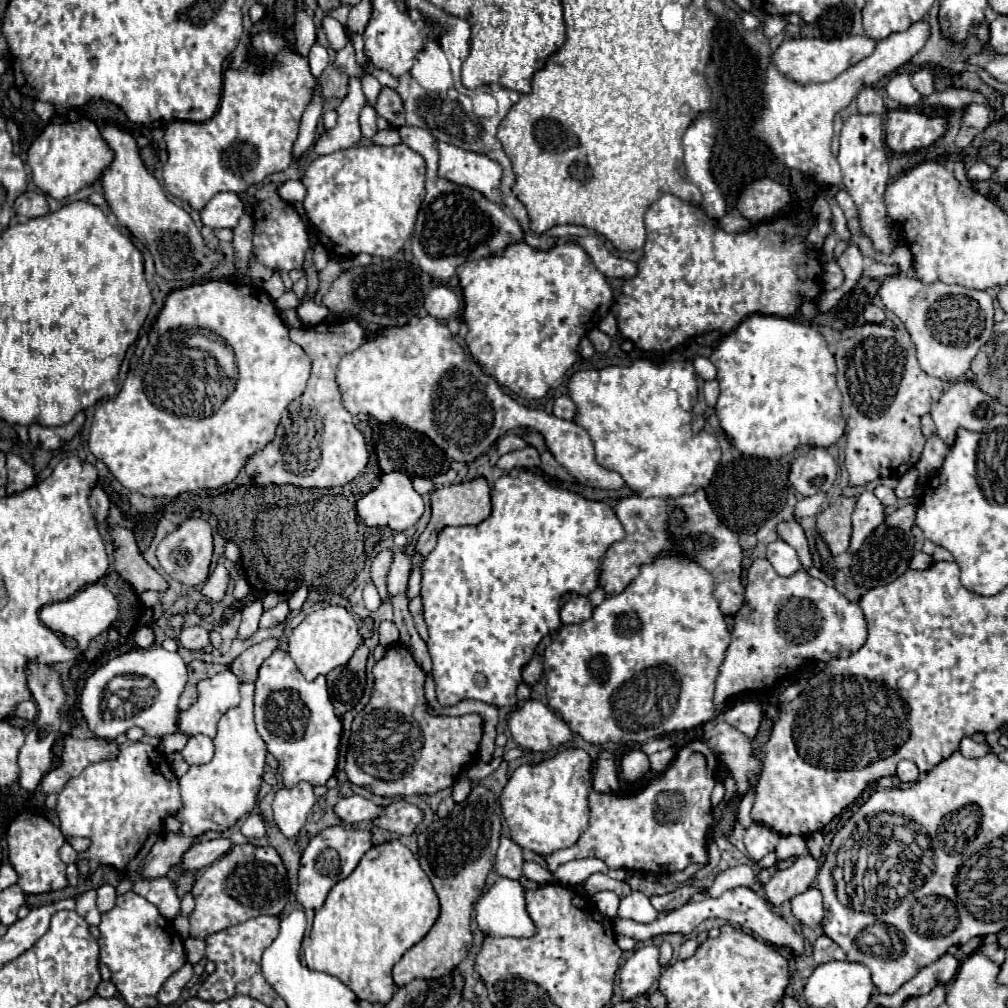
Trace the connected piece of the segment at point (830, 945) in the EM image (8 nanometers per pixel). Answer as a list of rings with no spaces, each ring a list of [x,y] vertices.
[[[820,936],[814,942],[814,962],[816,964],[826,964],[826,962],[834,962],[834,960],[846,960],[844,950],[836,942],[832,942],[830,938]]]

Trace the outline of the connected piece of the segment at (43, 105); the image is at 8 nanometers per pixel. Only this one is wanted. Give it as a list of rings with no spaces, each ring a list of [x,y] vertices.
[[[34,102],[34,110],[46,122],[52,120],[52,116],[54,116],[54,106],[50,102]]]

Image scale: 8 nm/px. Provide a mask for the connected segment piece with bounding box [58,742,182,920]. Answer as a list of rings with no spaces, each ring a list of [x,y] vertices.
[[[132,742],[116,758],[92,762],[80,776],[68,780],[58,794],[58,818],[64,836],[90,838],[88,850],[80,852],[78,858],[88,860],[92,874],[100,866],[114,866],[124,872],[132,882],[132,890],[150,900],[166,920],[174,920],[180,914],[176,882],[170,878],[144,878],[142,860],[150,846],[156,844],[164,818],[178,810],[182,810],[178,778],[166,756],[148,742]]]

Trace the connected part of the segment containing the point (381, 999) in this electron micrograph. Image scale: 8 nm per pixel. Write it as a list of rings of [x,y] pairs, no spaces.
[[[386,842],[372,846],[356,866],[356,870],[340,880],[328,894],[324,906],[314,916],[314,926],[308,938],[304,938],[300,948],[300,962],[312,970],[322,970],[336,976],[342,984],[352,988],[360,1000],[370,1004],[386,1004],[396,992],[392,980],[394,964],[404,956],[404,952],[420,942],[426,932],[436,922],[440,914],[440,903],[428,876],[418,864],[418,858],[400,842]]]

